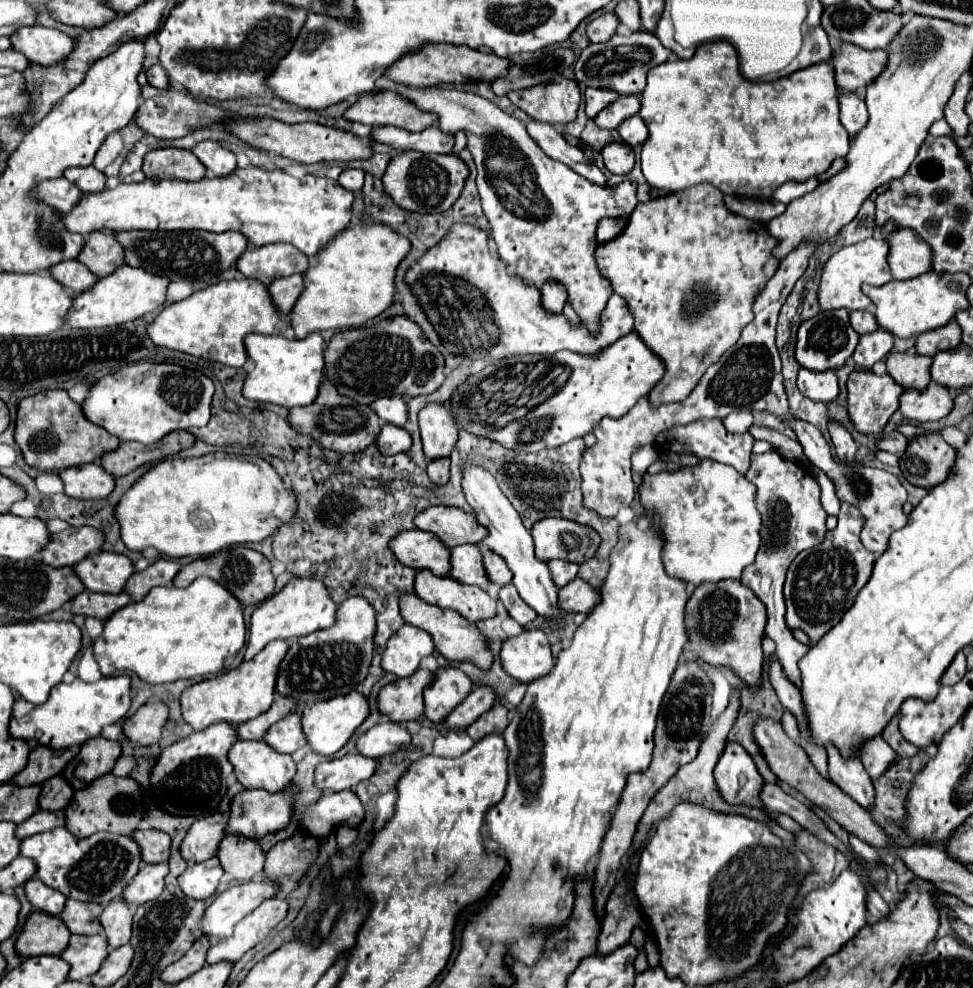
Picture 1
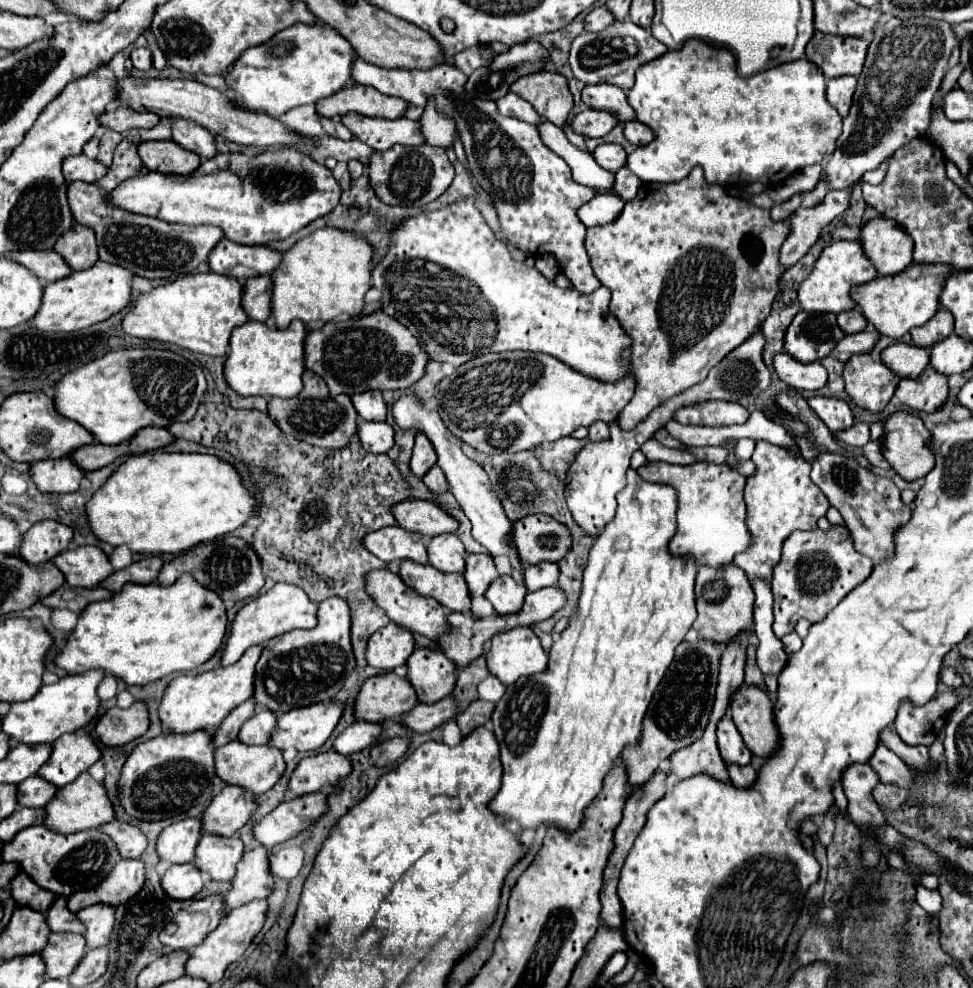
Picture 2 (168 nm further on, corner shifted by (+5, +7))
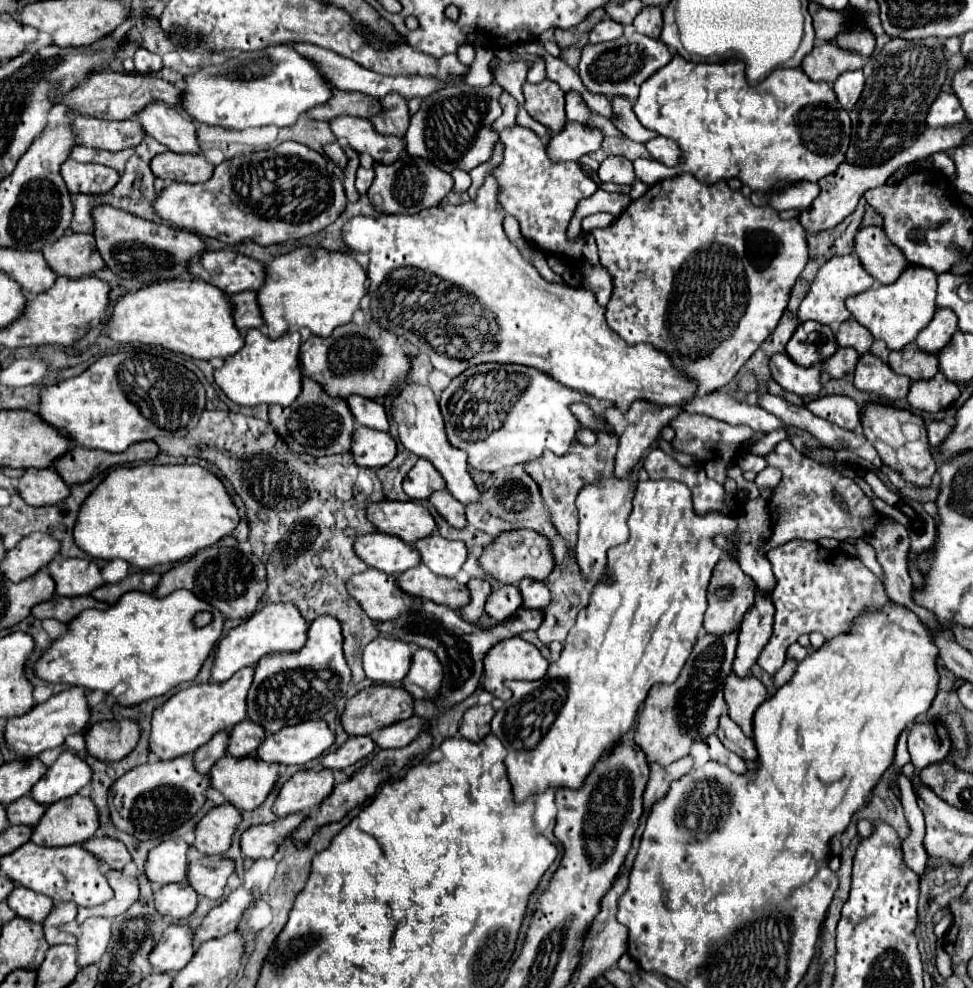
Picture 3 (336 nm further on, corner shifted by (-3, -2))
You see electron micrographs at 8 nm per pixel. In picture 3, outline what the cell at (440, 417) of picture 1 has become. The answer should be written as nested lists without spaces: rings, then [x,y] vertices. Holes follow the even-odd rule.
[[[418,459],[418,463],[412,467],[412,471],[404,479],[404,493],[410,499],[428,499],[434,491],[446,489],[446,483],[442,483],[442,475],[434,469],[434,465],[428,459]]]

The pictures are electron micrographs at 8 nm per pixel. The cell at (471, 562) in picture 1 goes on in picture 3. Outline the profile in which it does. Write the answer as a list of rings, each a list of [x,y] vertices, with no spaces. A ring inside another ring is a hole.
[[[432,533],[424,539],[418,539],[414,543],[414,549],[420,553],[422,563],[436,575],[454,573],[450,577],[456,577],[456,573],[462,569],[466,561],[466,545],[462,541],[448,541],[440,537],[438,533]]]

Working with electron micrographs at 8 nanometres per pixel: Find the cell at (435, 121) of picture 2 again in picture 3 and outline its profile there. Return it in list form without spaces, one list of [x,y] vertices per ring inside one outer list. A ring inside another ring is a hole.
[[[452,83],[434,91],[422,99],[418,113],[410,117],[410,127],[404,135],[406,153],[430,159],[430,163],[446,173],[452,173],[454,169],[472,171],[486,163],[492,157],[494,143],[498,141],[498,133],[492,129],[492,123],[502,115],[502,107],[498,103],[500,93],[502,87],[498,83],[484,89],[470,87],[466,83]]]

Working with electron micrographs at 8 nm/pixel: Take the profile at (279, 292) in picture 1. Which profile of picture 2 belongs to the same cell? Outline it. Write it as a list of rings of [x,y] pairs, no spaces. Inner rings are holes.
[[[258,276],[258,278],[246,280],[242,308],[252,320],[258,320],[258,322],[264,322],[272,316],[272,278],[270,276]]]

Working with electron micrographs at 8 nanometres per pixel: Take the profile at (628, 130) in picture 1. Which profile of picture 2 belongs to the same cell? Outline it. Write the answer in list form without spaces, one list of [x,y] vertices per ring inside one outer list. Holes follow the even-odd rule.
[[[638,120],[624,122],[624,136],[626,136],[628,142],[632,142],[636,146],[644,146],[644,144],[654,140],[654,132],[646,124],[642,124]]]

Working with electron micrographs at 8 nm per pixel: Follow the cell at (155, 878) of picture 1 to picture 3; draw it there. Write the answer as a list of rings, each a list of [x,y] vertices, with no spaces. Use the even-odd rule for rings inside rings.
[[[110,869],[106,871],[106,881],[110,883],[114,897],[98,907],[78,907],[78,923],[88,917],[118,917],[138,899],[138,881],[134,877]]]

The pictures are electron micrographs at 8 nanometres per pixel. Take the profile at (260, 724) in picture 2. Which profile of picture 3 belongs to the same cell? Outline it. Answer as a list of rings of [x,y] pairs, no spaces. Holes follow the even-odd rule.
[[[244,719],[242,723],[234,725],[228,733],[230,733],[230,741],[228,741],[226,751],[232,757],[254,755],[254,751],[258,749],[258,743],[262,743],[262,737],[266,735],[266,731],[262,727],[258,727],[256,723],[252,723],[250,719]]]

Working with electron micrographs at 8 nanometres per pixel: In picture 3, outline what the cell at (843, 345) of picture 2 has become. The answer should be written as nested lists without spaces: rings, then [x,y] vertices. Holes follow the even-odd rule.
[[[840,347],[830,359],[822,361],[822,371],[826,371],[832,379],[840,379],[846,377],[850,373],[854,373],[856,369],[856,361],[858,361],[858,353],[850,347]]]

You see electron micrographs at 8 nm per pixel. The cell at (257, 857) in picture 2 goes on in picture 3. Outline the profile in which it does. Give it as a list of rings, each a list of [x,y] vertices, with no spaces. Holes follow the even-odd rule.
[[[238,887],[230,893],[228,899],[224,899],[220,905],[216,905],[200,923],[200,927],[194,931],[194,943],[204,943],[214,937],[224,937],[230,931],[236,931],[236,925],[244,913],[244,909],[254,901],[254,893],[246,891],[244,887]]]

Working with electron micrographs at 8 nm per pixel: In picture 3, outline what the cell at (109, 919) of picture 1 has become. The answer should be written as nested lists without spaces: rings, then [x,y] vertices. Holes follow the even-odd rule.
[[[90,917],[80,925],[72,921],[62,929],[78,939],[78,967],[96,963],[110,943],[110,919],[104,917]]]

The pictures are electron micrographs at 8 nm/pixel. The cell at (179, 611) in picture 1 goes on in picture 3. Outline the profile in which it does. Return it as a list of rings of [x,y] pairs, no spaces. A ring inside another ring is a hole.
[[[130,591],[122,595],[118,603],[108,607],[106,611],[90,609],[82,611],[78,619],[66,623],[66,633],[52,641],[52,645],[42,653],[42,657],[34,663],[36,677],[48,683],[68,683],[88,691],[104,691],[110,693],[118,683],[124,683],[128,689],[116,697],[118,705],[130,707],[152,697],[160,697],[174,689],[180,683],[192,681],[204,659],[210,655],[212,647],[222,635],[222,613],[208,603],[202,603],[198,597],[190,595],[190,591],[174,591],[168,597],[152,597],[150,593]]]

